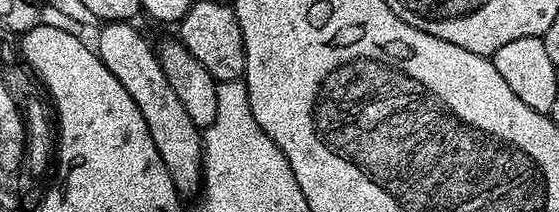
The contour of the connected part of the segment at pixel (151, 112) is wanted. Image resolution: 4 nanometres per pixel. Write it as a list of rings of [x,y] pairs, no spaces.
[[[130,21],[126,22],[109,22],[98,31],[97,34],[97,53],[99,59],[121,80],[121,88],[133,96],[133,104],[141,108],[141,116],[145,116],[145,128],[149,128],[149,136],[153,136],[153,144],[157,144],[157,152],[161,152],[161,160],[165,160],[165,168],[169,168],[169,177],[173,179],[173,184],[177,188],[180,196],[187,194],[198,195],[201,190],[203,180],[203,135],[200,127],[189,120],[185,107],[181,105],[181,100],[177,100],[177,92],[165,80],[165,72],[159,63],[158,53],[147,43],[147,38],[139,30],[134,30]]]

